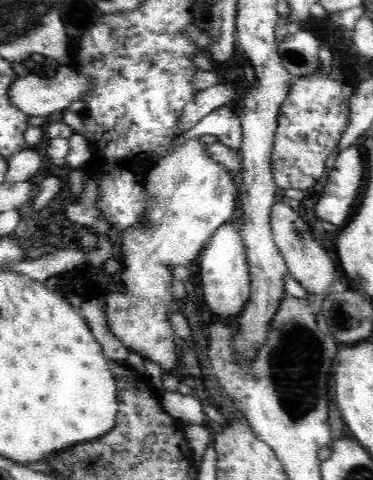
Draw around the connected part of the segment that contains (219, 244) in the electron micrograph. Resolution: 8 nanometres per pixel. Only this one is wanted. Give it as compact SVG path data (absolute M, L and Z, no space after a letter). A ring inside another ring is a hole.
M237 212L221 224L207 241L207 246L199 255L199 271L205 303L211 315L231 321L237 319L249 301L249 272L245 249L240 241L240 225Z

